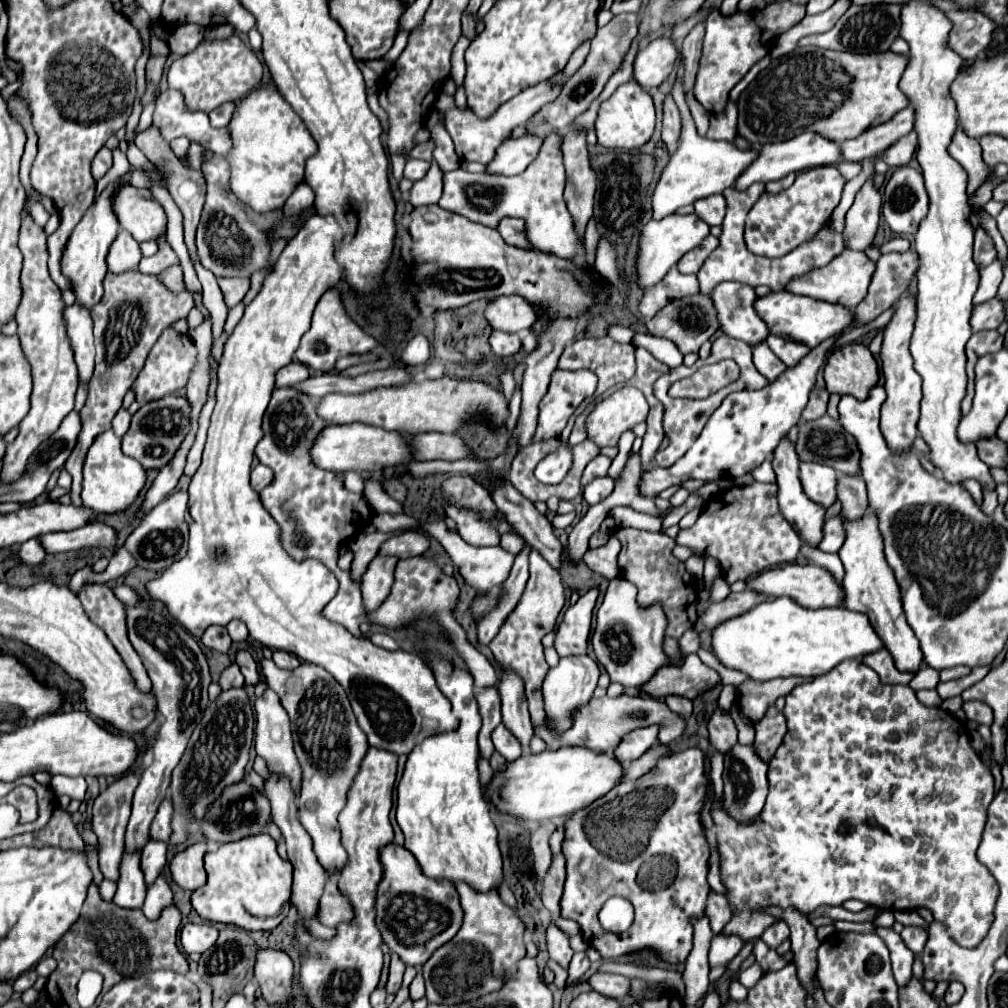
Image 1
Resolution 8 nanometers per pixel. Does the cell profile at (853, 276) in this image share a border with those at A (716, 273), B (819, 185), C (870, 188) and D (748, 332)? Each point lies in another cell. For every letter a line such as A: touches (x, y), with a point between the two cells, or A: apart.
A: touches (811, 270)
B: apart
C: touches (856, 249)
D: apart

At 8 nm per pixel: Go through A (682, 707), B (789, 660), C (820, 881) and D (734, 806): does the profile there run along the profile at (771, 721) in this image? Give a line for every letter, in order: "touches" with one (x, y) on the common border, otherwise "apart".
A: apart
B: apart
C: touches (783, 736)
D: touches (759, 753)

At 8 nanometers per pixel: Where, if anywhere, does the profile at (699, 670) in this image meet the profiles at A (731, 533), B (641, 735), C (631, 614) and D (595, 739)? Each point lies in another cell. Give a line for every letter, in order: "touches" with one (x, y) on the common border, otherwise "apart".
A: apart
B: apart
C: touches (653, 675)
D: touches (650, 696)

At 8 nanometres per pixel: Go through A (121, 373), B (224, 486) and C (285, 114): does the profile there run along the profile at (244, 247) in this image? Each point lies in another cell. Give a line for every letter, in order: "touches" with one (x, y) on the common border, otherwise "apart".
A: apart
B: touches (300, 229)
C: touches (240, 199)

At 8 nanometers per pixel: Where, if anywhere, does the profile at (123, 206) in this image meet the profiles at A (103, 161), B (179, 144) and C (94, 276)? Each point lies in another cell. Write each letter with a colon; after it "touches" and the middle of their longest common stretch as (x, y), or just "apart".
A: apart
B: apart
C: touches (112, 207)

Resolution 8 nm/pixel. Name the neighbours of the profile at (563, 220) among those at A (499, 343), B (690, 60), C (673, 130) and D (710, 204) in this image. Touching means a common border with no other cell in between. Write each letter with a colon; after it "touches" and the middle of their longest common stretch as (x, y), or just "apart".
A: apart
B: apart
C: apart
D: apart

